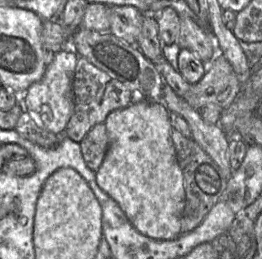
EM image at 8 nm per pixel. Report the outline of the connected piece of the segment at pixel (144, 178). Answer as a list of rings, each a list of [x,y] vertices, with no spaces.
[[[147,98],[133,101],[127,107],[116,109],[105,120],[109,147],[96,173],[99,187],[112,197],[132,225],[143,235],[161,240],[181,235],[181,218],[185,207],[185,187],[175,147],[171,138],[170,112],[162,101]]]

